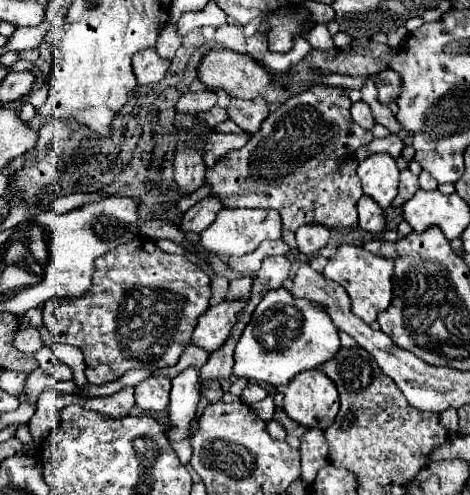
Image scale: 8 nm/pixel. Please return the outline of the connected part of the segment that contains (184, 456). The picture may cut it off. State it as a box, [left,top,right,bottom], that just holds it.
[172,438,192,464]

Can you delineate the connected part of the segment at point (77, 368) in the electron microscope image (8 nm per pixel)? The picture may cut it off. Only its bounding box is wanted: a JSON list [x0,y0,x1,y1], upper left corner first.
[54,344,86,386]

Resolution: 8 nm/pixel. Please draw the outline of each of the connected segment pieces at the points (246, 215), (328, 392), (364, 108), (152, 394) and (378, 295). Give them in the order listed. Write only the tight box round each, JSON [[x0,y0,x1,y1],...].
[[200,208,282,258],[282,370,340,430],[350,100,374,130],[134,376,170,412],[324,246,394,324]]

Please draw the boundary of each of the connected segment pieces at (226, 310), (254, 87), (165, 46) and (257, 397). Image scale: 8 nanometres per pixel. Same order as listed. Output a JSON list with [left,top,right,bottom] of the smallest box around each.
[[192,300,246,352],[198,50,288,106],[156,22,182,60],[240,382,268,404]]

